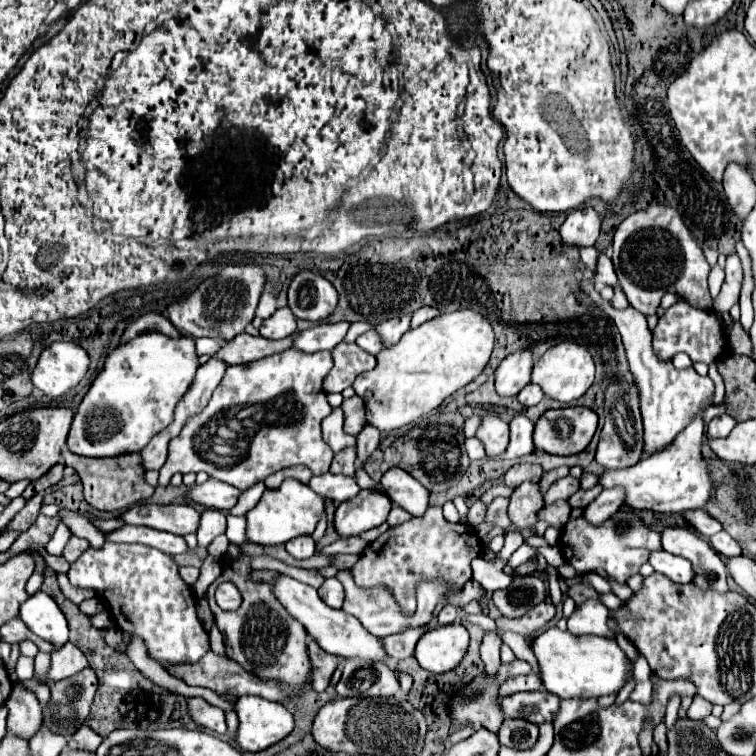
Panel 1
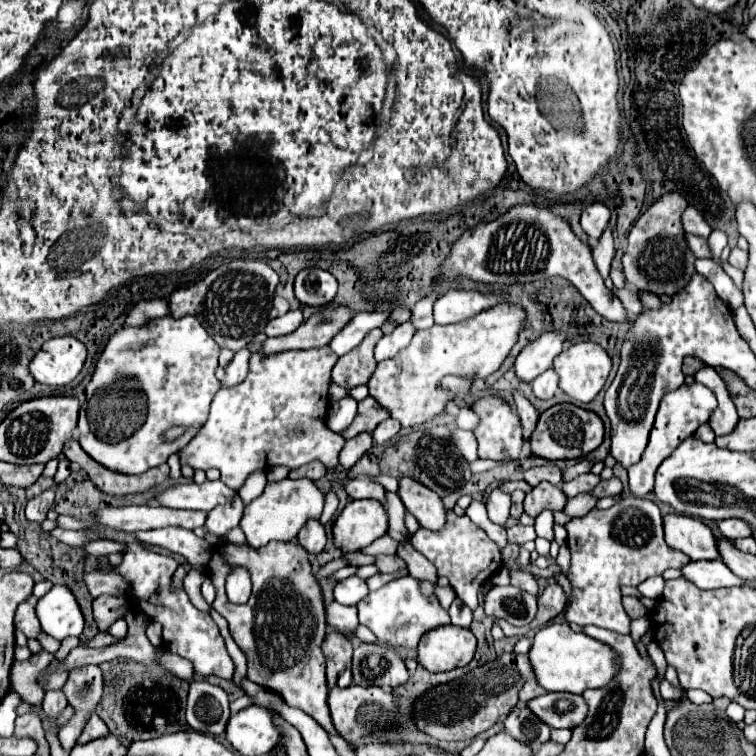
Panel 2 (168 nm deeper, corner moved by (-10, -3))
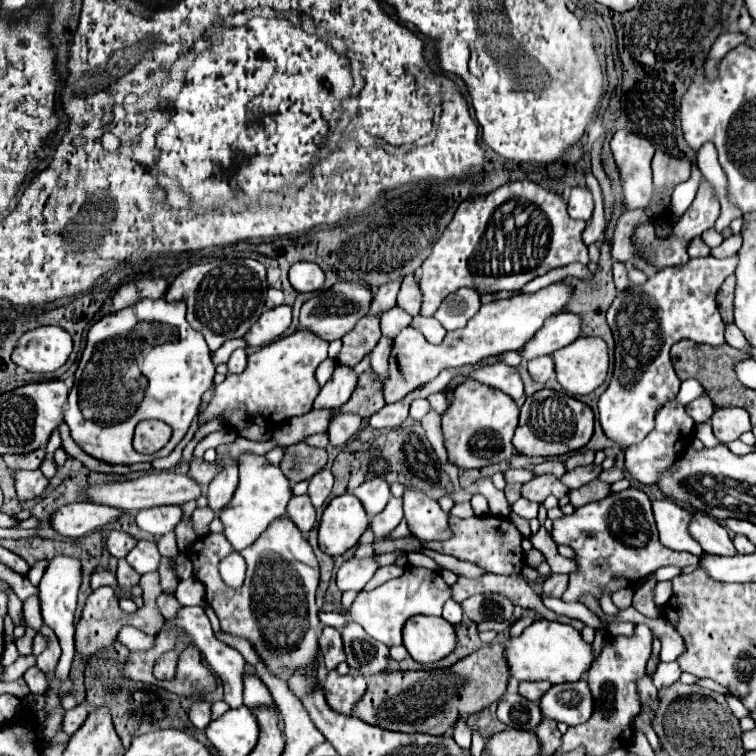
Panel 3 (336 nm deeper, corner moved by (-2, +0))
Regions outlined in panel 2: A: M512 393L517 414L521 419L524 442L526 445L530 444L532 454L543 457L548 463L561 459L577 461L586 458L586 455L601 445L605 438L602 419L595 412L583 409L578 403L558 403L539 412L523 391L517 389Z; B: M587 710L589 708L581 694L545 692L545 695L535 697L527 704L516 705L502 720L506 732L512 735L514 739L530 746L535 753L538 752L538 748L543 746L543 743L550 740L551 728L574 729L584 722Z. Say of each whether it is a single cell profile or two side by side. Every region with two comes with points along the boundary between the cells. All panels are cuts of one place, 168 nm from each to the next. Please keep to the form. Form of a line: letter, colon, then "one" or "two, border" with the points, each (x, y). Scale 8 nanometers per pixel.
A: two, border (539, 412), (528, 440), (529, 443)
B: two, border (527, 704), (528, 708), (550, 728)

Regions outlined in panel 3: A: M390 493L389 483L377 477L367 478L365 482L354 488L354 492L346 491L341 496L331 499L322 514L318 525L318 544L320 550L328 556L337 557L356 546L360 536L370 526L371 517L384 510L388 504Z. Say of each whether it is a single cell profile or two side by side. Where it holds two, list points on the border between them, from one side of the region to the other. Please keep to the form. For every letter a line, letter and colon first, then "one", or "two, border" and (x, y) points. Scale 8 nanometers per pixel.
A: two, border (352, 493), (363, 505), (365, 512), (370, 517)

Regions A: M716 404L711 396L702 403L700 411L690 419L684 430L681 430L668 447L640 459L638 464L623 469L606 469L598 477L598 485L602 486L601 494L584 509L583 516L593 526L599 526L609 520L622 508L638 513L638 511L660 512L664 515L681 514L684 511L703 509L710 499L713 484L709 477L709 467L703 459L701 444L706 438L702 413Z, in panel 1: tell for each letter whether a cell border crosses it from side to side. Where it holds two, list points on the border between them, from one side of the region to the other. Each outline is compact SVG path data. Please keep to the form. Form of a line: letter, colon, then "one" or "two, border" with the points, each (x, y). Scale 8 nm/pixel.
A: two, border (603, 489), (620, 486), (624, 492), (624, 507)

